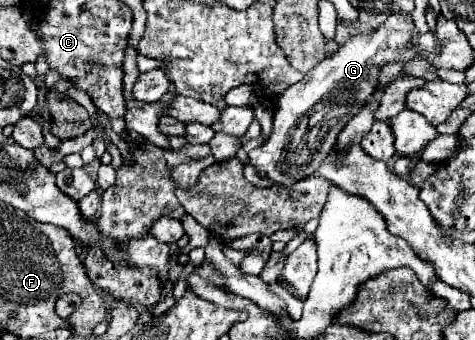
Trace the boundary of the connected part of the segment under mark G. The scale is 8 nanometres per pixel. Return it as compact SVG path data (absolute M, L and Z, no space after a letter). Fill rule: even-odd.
M390 16L376 32L356 36L348 44L342 44L332 58L322 60L300 82L274 96L276 106L272 134L262 146L248 152L250 164L256 172L266 174L268 180L280 186L290 186L314 174L322 160L328 158L344 124L356 116L364 106L364 100L372 96L380 64L388 64L388 60L408 60L408 56L416 52L410 44L412 36L416 36L416 28L410 16ZM404 44L408 44L408 48L404 48Z

